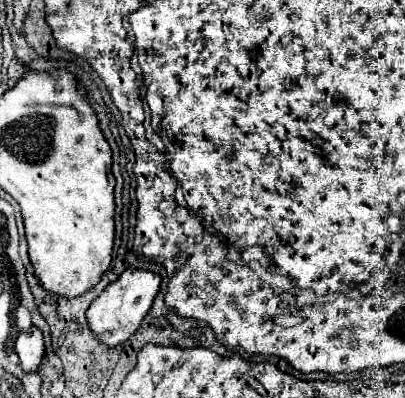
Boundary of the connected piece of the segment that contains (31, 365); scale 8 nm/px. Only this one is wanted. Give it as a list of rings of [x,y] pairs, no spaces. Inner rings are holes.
[[[36,326],[20,332],[16,340],[16,354],[20,358],[20,366],[26,372],[34,372],[40,368],[44,358],[44,342],[42,342],[42,332]]]

